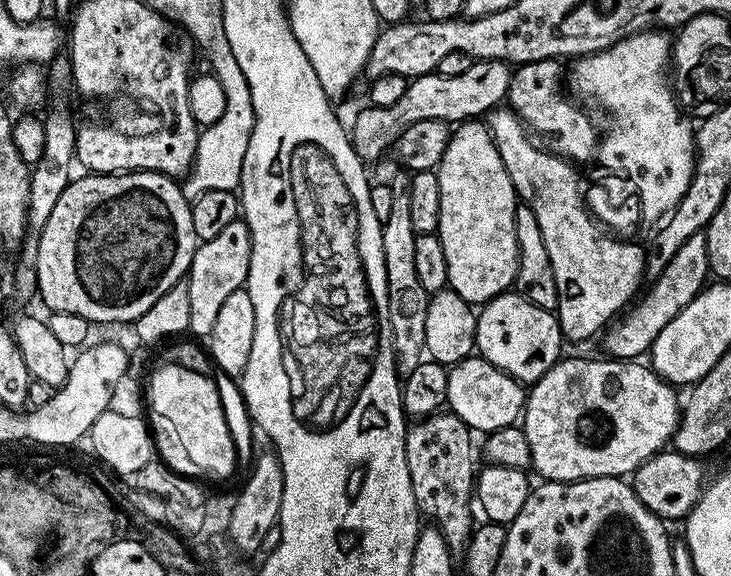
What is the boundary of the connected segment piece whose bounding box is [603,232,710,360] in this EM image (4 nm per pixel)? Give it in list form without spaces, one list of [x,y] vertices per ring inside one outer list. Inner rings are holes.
[[[699,232],[694,234],[694,238],[686,238],[683,246],[678,246],[678,254],[674,254],[662,274],[651,281],[652,289],[640,301],[637,299],[619,319],[607,325],[603,333],[604,348],[608,351],[605,353],[614,360],[635,360],[643,357],[643,352],[645,355],[651,349],[654,338],[662,334],[662,326],[666,326],[666,322],[673,320],[695,298],[697,292],[705,287],[709,276],[706,238],[704,232]]]

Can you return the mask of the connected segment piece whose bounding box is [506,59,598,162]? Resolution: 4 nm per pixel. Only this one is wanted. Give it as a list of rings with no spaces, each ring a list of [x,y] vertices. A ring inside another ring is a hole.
[[[554,59],[535,60],[529,64],[519,65],[510,78],[506,104],[533,133],[536,131],[544,136],[553,136],[556,139],[555,151],[565,160],[573,162],[590,158],[592,160],[598,148],[598,128],[596,132],[591,118],[587,116],[589,113],[579,103],[571,104],[560,93],[560,84],[562,88],[560,64],[559,59]]]

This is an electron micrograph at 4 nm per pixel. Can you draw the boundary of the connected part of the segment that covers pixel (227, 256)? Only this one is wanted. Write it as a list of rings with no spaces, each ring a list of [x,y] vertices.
[[[240,218],[230,222],[230,226],[224,227],[215,238],[203,241],[197,247],[186,277],[190,294],[188,326],[193,337],[211,336],[214,330],[214,318],[218,318],[218,309],[222,306],[222,302],[226,302],[226,298],[234,294],[234,290],[247,285],[251,249],[252,243],[248,228]]]

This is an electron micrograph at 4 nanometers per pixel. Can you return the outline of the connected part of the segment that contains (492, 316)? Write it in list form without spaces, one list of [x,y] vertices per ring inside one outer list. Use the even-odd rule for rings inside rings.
[[[515,290],[496,296],[479,309],[475,351],[525,386],[535,384],[538,378],[542,378],[542,374],[556,365],[562,356],[560,344],[562,345],[562,333],[555,312],[534,306],[534,302],[522,298]]]

